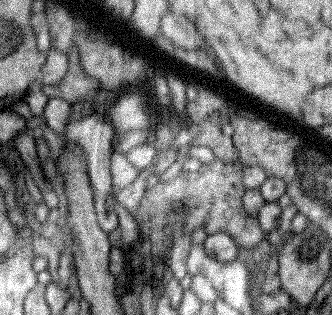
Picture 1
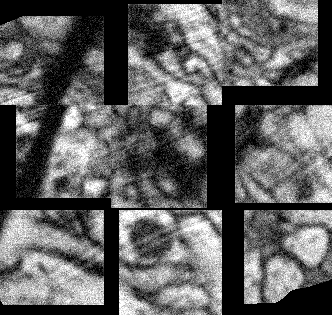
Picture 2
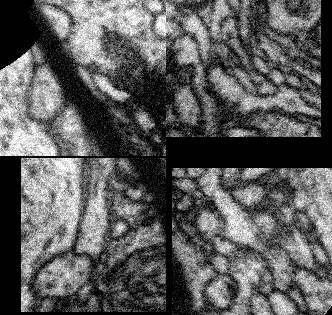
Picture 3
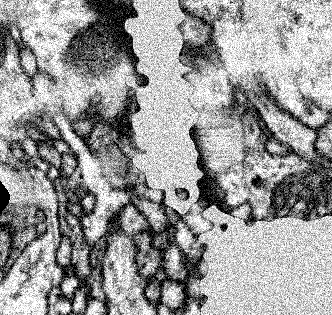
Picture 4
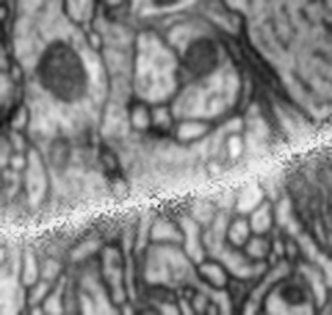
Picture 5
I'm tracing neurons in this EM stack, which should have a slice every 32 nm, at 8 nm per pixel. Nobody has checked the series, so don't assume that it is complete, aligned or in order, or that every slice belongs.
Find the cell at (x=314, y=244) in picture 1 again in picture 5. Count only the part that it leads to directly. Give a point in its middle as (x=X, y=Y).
(x=291, y=306)

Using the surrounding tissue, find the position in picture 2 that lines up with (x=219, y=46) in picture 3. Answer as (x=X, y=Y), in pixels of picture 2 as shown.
(x=251, y=62)

